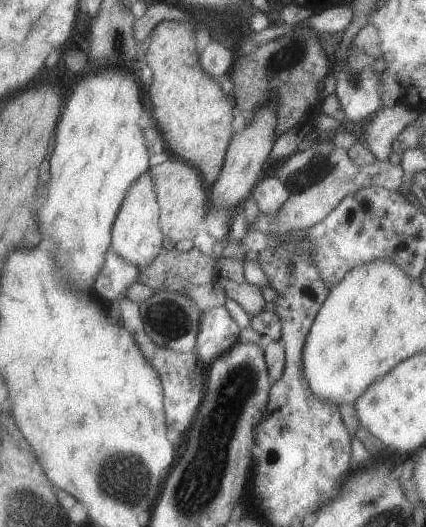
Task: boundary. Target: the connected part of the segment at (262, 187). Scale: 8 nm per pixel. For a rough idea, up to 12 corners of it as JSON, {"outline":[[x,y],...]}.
{"outline":[[263,176],[251,196],[261,213],[275,214],[290,194],[286,180]]}

